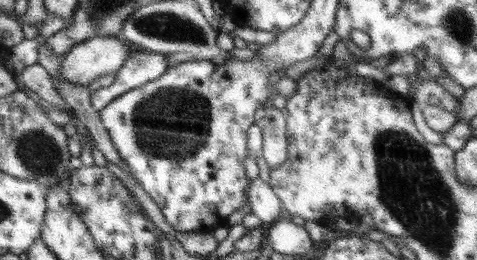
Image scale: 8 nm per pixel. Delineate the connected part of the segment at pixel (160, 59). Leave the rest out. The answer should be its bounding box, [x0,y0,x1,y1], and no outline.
[90,49,170,111]

